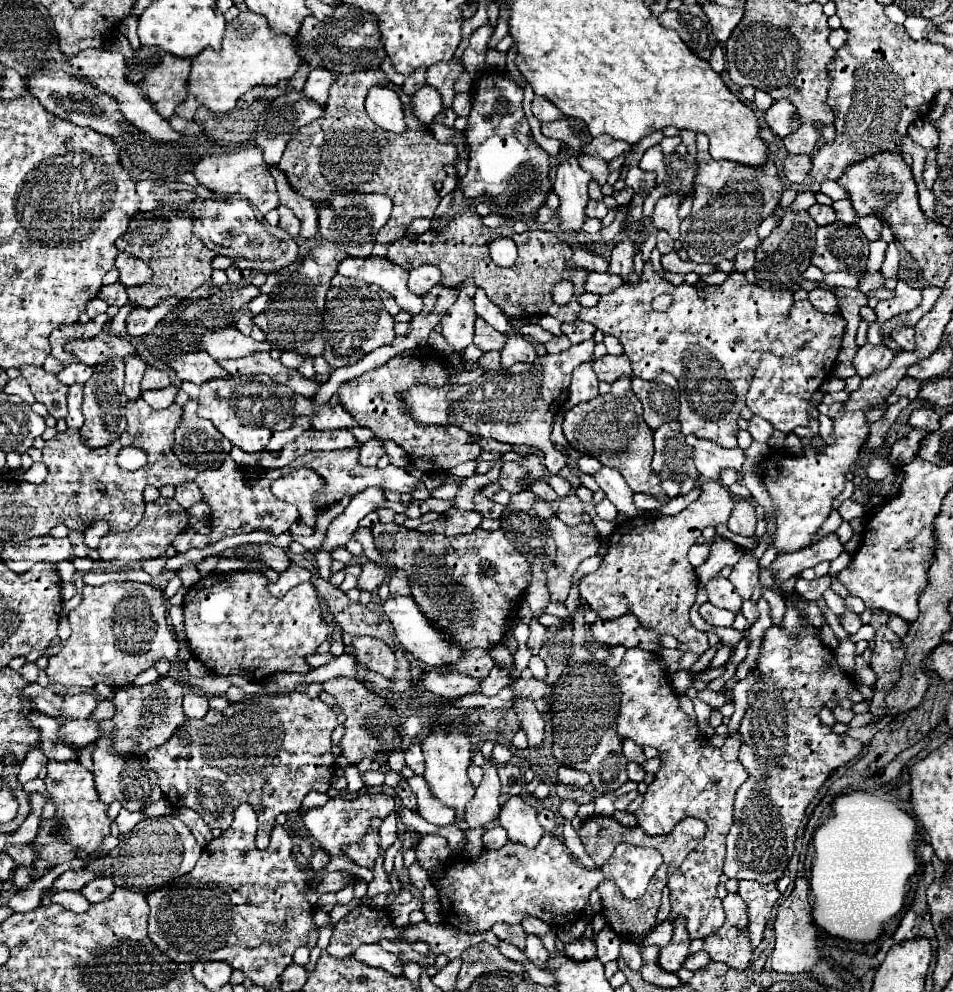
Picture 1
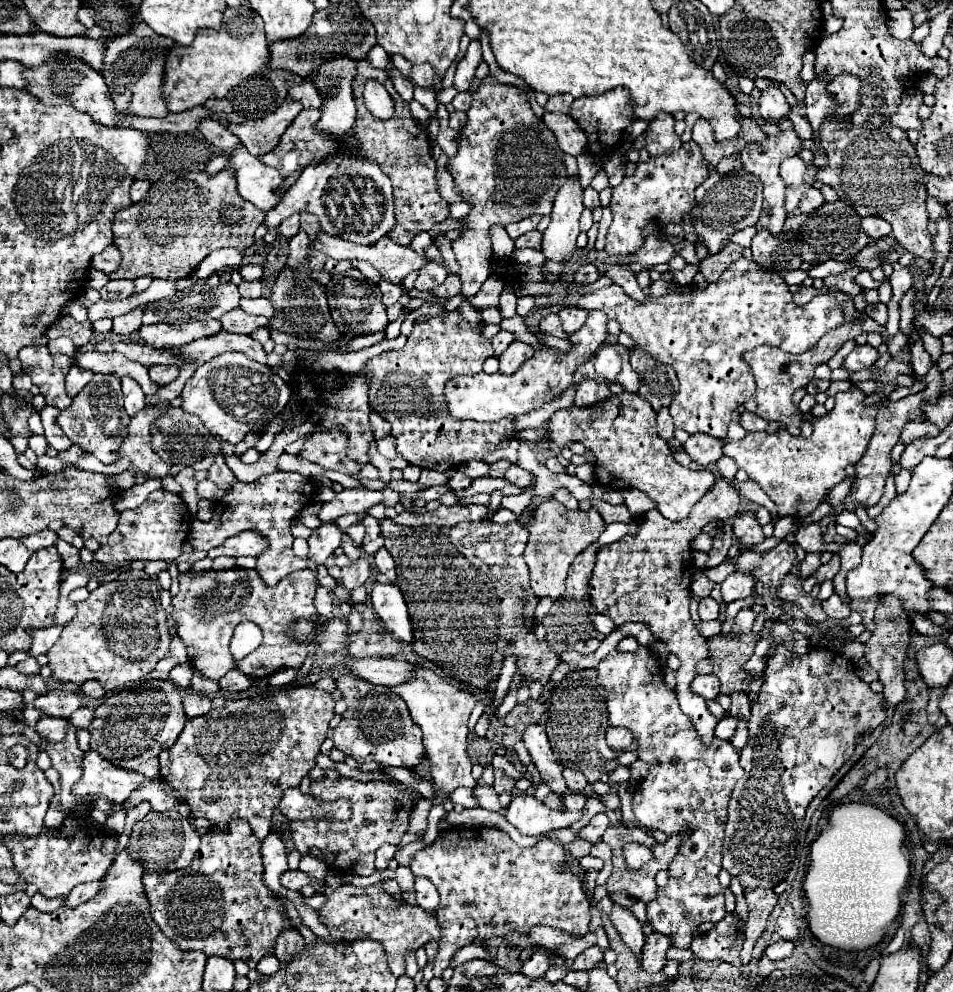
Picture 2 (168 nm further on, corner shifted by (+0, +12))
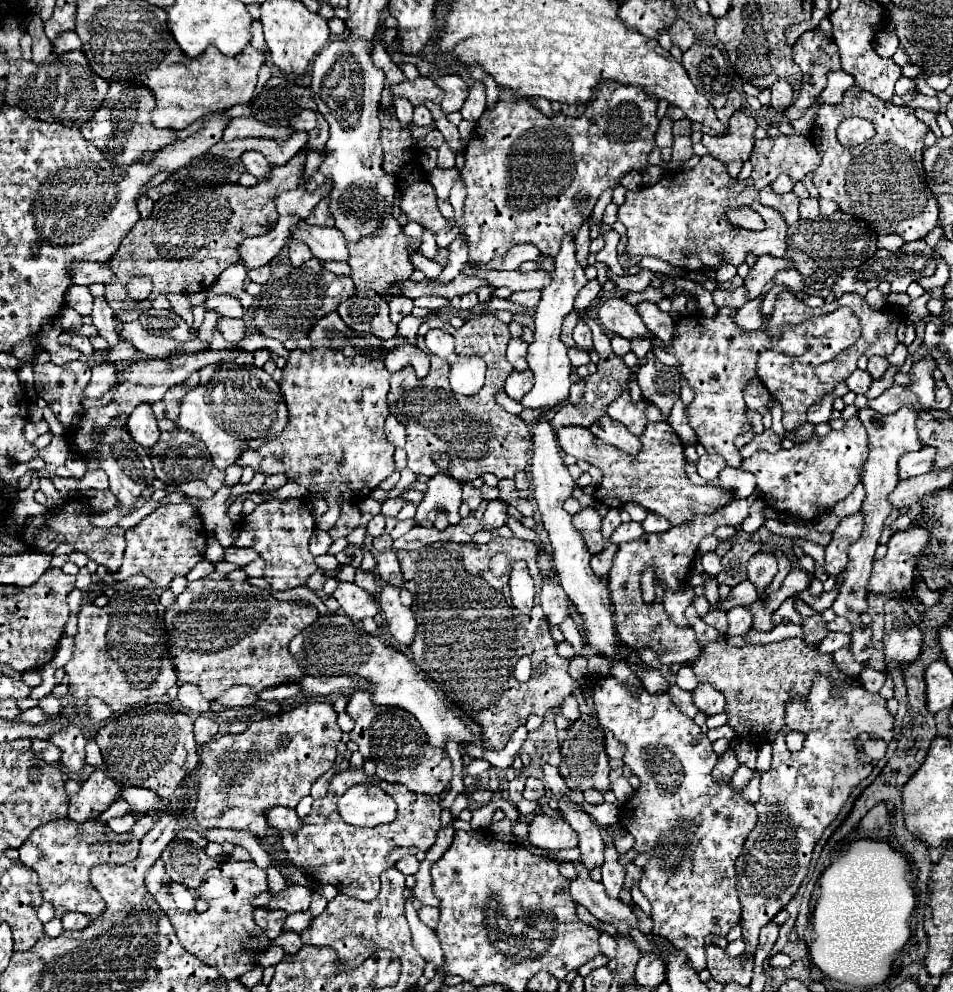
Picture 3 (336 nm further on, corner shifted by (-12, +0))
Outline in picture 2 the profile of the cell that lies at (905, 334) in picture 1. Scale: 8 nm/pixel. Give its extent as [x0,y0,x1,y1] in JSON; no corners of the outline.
[911,335,933,377]

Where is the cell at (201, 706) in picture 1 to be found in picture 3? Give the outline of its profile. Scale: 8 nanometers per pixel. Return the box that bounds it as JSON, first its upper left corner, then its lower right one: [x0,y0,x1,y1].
[195,715,217,745]

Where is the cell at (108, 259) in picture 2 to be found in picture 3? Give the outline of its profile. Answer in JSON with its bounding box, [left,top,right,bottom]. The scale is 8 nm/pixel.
[69,263,111,285]

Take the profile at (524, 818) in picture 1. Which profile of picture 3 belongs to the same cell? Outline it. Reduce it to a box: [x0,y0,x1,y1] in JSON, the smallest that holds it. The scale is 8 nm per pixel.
[529,815,577,851]

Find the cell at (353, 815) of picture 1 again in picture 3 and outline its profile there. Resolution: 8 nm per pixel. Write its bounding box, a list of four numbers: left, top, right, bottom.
[265,807,301,831]

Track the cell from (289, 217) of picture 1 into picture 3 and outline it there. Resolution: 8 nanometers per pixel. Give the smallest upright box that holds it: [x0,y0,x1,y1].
[289,243,313,267]

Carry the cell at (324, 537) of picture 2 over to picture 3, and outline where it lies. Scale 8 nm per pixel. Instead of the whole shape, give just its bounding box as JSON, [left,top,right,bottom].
[303,571,325,593]

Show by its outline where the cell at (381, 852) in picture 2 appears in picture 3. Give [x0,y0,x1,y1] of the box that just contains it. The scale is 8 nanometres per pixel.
[301,867,425,975]

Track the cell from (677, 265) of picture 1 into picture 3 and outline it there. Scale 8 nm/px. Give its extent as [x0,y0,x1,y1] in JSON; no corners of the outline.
[607,269,655,291]

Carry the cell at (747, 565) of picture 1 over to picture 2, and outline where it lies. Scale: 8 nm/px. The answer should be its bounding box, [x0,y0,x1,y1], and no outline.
[721,571,755,603]

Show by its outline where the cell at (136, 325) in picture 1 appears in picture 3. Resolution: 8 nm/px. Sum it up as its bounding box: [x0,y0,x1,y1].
[105,343,137,363]

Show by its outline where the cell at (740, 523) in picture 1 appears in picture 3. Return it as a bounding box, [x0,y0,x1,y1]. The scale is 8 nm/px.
[747,553,777,599]

